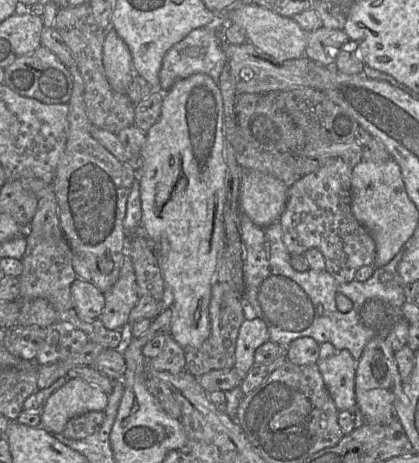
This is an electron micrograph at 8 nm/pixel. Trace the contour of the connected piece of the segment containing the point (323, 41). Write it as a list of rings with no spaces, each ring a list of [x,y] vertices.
[[[321,26],[315,31],[308,32],[304,55],[323,66],[333,66],[336,60],[336,57],[333,57],[333,49],[348,41],[349,37],[344,30],[328,29]]]

